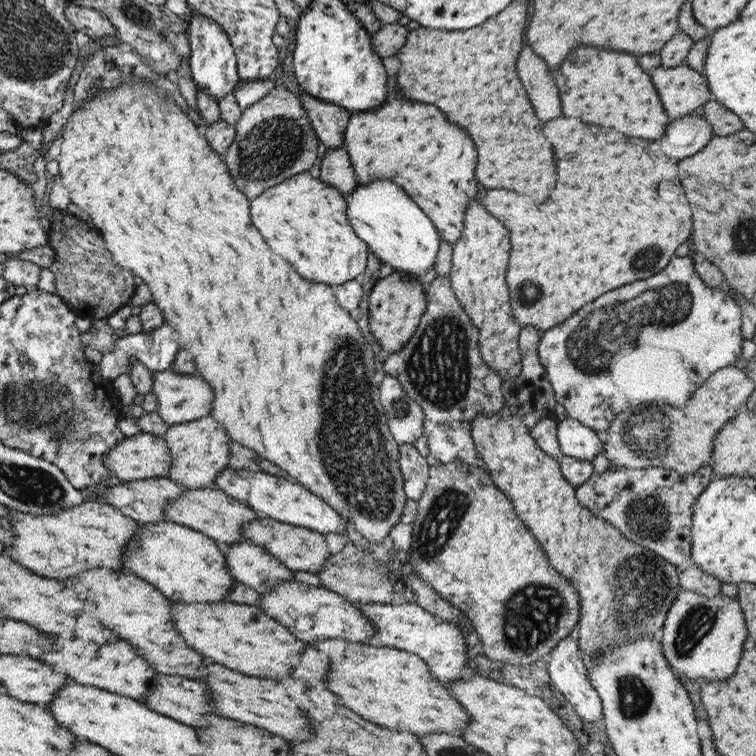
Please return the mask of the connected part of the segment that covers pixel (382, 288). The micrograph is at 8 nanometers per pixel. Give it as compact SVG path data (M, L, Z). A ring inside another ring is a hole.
M393 270L386 277L375 281L369 291L368 306L370 341L377 342L381 350L391 354L401 350L415 332L426 307L424 288L415 276L408 277L403 272Z

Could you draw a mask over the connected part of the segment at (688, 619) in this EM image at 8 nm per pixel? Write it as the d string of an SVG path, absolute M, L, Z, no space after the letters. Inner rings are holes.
M678 588L660 630L663 631L661 652L667 666L700 683L727 680L735 672L749 638L743 612L735 597L720 593L705 598L683 588Z

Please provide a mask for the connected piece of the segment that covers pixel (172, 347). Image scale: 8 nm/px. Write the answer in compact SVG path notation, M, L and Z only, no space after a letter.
M162 323L159 328L155 328L155 330L147 332L147 334L141 334L139 332L119 337L113 343L113 347L102 354L101 360L97 365L98 372L101 374L103 380L113 381L117 376L129 370L131 361L143 364L149 371L163 371L171 366L176 354L177 332L173 332L171 326L165 326Z

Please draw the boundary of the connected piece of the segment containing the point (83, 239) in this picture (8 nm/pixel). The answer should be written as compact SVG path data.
M52 210L51 224L47 234L48 246L53 251L53 261L48 269L55 277L55 292L61 300L67 304L69 310L75 314L77 318L88 318L92 323L98 323L100 319L107 319L118 308L128 304L133 295L134 285L132 272L120 267L113 260L113 256L107 250L107 244L101 240L93 228L89 228L85 222L81 222L78 218L74 220L63 220L65 213Z

